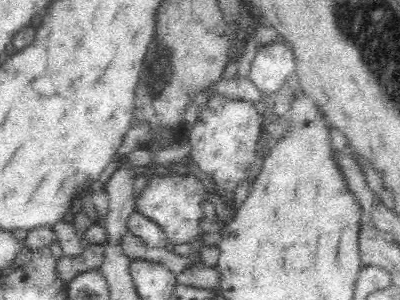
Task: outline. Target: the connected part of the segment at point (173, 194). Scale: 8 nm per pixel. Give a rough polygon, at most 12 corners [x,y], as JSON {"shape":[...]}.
{"shape":[[151,174],[135,209],[170,245],[204,232],[202,189],[192,174]]}

